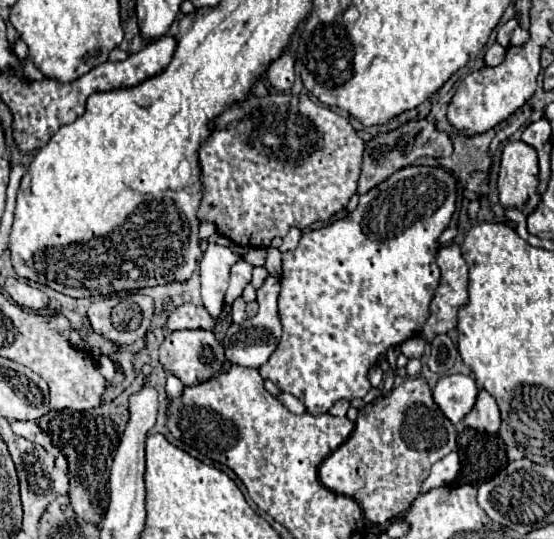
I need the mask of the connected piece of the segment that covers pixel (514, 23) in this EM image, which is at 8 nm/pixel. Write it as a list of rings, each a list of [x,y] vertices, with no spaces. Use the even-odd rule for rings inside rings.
[[[513,16],[511,20],[507,20],[503,26],[499,26],[499,32],[497,32],[497,40],[503,44],[503,46],[509,46],[509,36],[513,32],[513,28],[519,26],[519,16]]]

